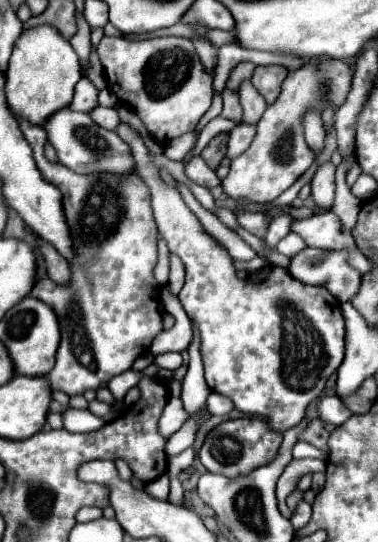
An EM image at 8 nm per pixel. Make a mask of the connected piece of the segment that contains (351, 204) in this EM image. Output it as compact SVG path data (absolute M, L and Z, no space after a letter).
M343 159L341 165L337 167L337 175L335 175L337 189L335 189L333 209L331 209L333 213L337 213L343 229L349 233L357 225L357 215L359 215L359 207L361 207L361 201L351 193L351 189L345 183L345 175L351 169L351 165L353 165L353 159Z

